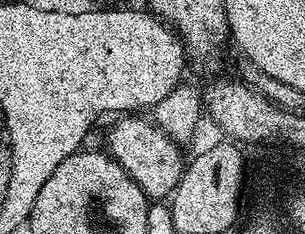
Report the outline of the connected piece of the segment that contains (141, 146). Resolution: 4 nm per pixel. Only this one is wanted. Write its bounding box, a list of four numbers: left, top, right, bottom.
[105,116,185,200]

